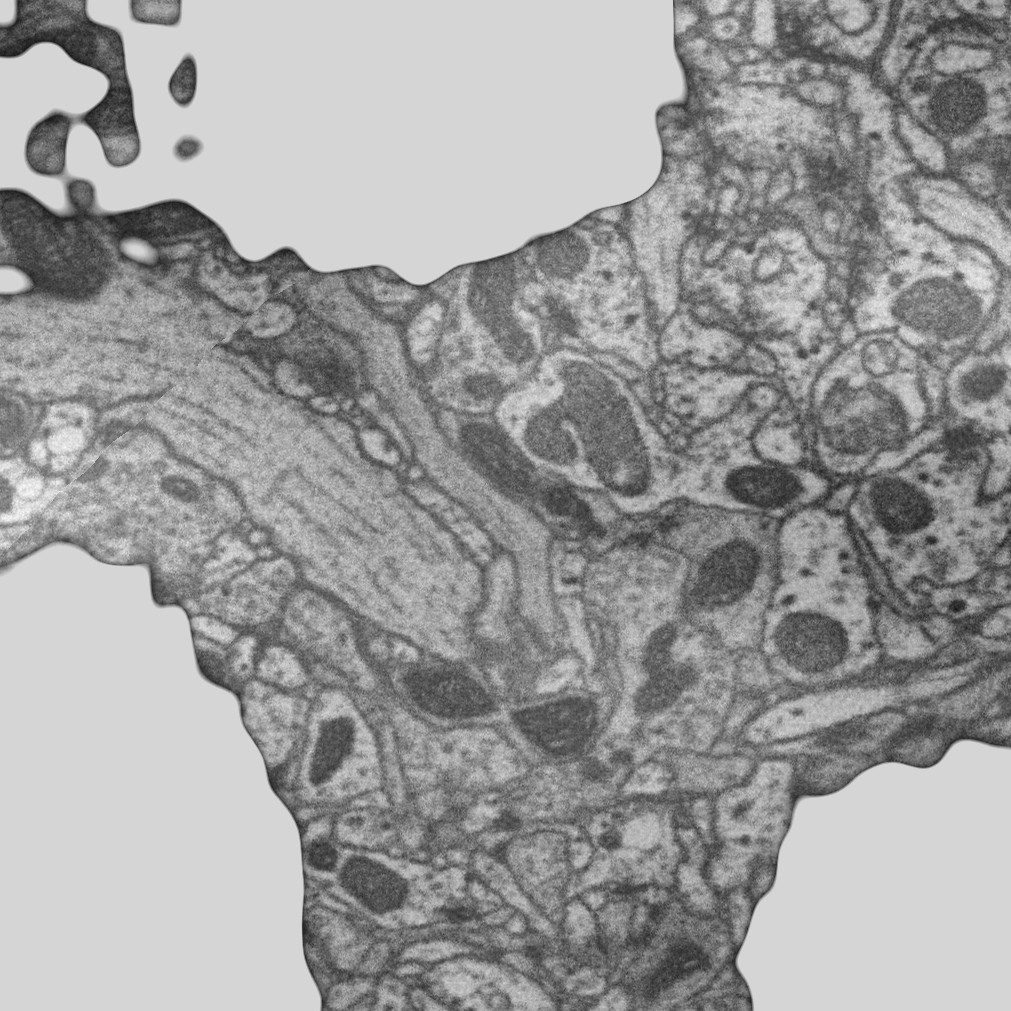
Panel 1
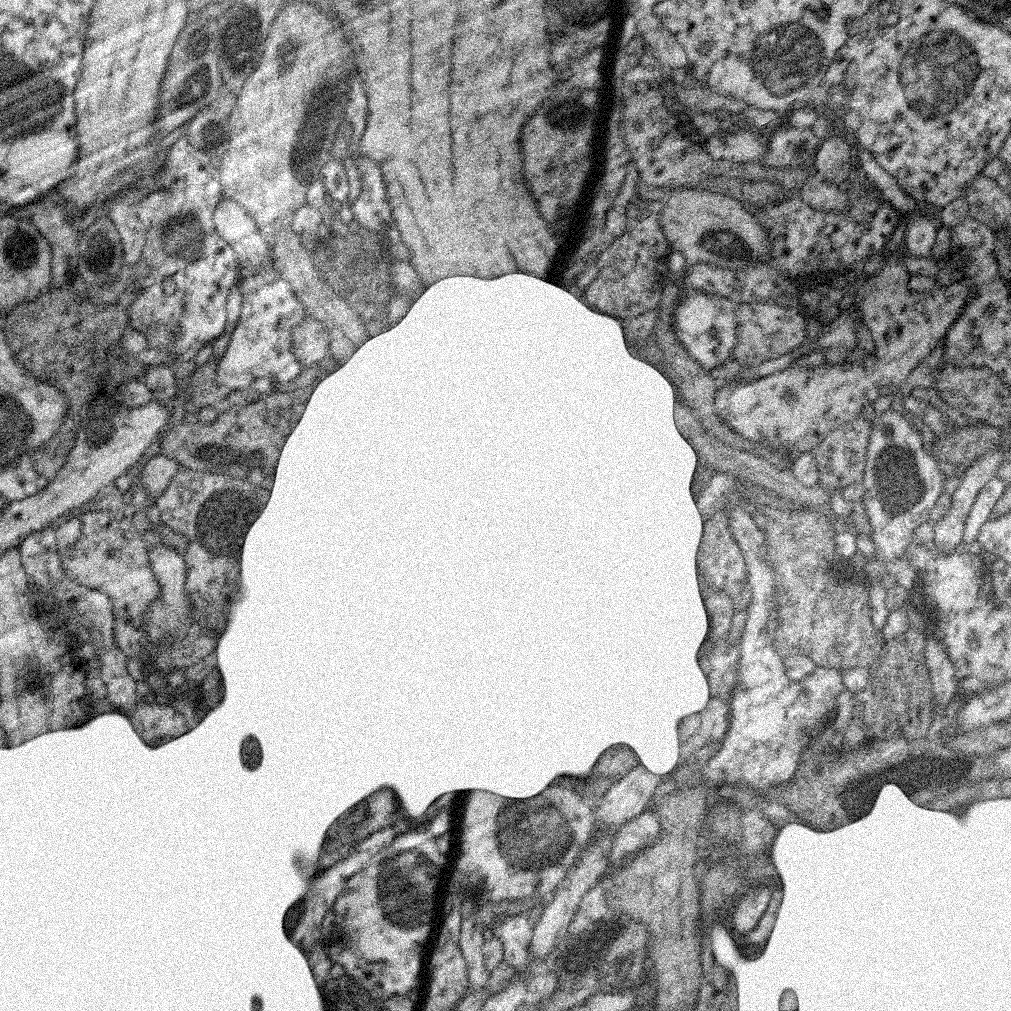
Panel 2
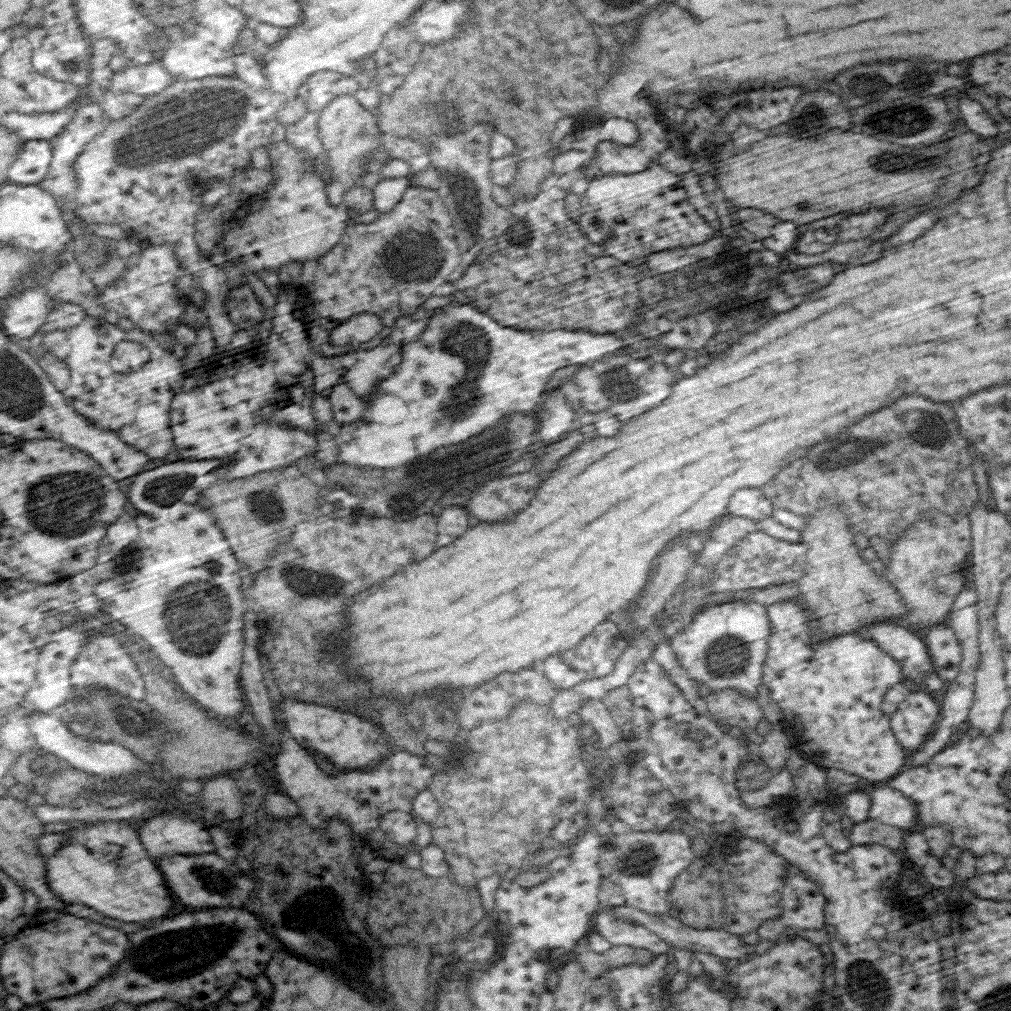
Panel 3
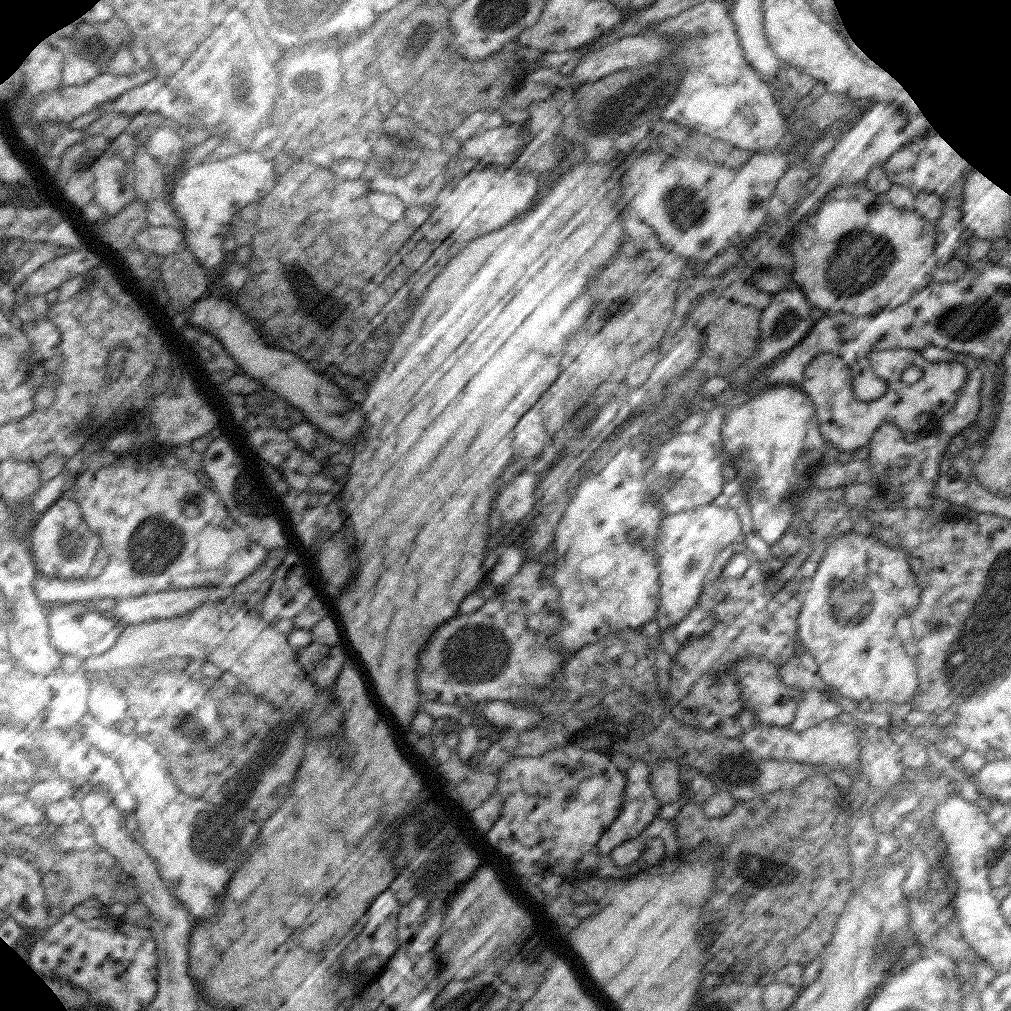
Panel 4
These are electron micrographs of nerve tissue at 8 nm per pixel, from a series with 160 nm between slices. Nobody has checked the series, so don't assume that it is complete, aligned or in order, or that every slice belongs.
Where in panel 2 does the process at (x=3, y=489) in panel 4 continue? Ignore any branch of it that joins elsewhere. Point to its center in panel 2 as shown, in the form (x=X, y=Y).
(x=921, y=235)

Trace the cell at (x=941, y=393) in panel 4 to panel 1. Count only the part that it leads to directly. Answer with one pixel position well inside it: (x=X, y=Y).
(x=855, y=414)

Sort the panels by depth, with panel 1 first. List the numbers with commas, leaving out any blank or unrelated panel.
1, 2, 3, 4

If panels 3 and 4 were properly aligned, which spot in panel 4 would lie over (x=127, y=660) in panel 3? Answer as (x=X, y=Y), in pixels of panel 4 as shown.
(x=711, y=129)

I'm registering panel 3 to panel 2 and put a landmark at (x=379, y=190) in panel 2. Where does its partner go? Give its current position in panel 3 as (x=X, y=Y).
(x=812, y=285)

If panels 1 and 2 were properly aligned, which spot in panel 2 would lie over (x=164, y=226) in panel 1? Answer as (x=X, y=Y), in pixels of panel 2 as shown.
(x=337, y=107)

